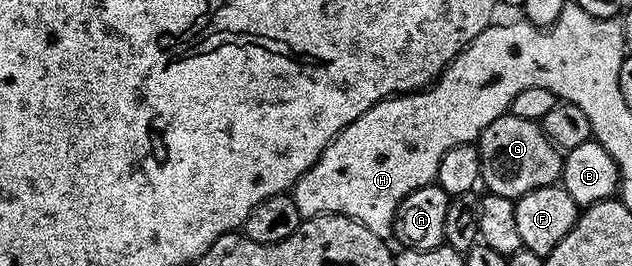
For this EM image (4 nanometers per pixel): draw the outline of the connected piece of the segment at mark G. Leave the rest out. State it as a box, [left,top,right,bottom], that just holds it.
[478,111,564,198]

